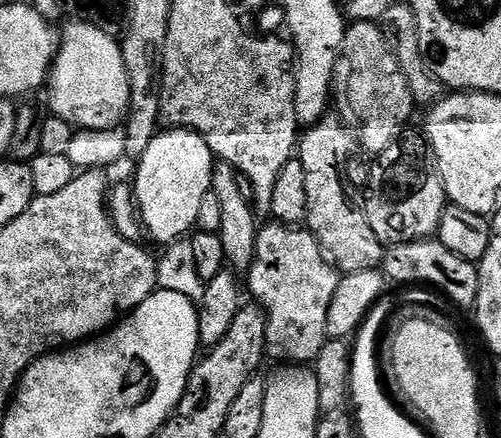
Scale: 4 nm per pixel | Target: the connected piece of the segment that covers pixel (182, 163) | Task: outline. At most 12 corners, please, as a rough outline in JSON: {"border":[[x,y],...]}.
{"border":[[158,131],[135,164],[148,239],[196,229],[213,152],[199,133]]}

